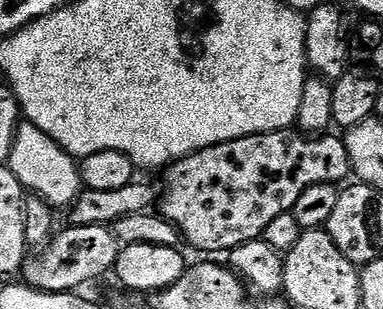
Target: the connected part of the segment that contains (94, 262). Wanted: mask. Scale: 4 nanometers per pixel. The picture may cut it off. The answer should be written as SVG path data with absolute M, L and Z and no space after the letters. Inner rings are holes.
M92 224L91 226L70 225L69 228L54 235L47 249L39 256L28 257L21 271L22 279L30 288L38 288L41 292L70 292L85 282L95 280L103 274L109 273L116 267L121 243L108 225Z

